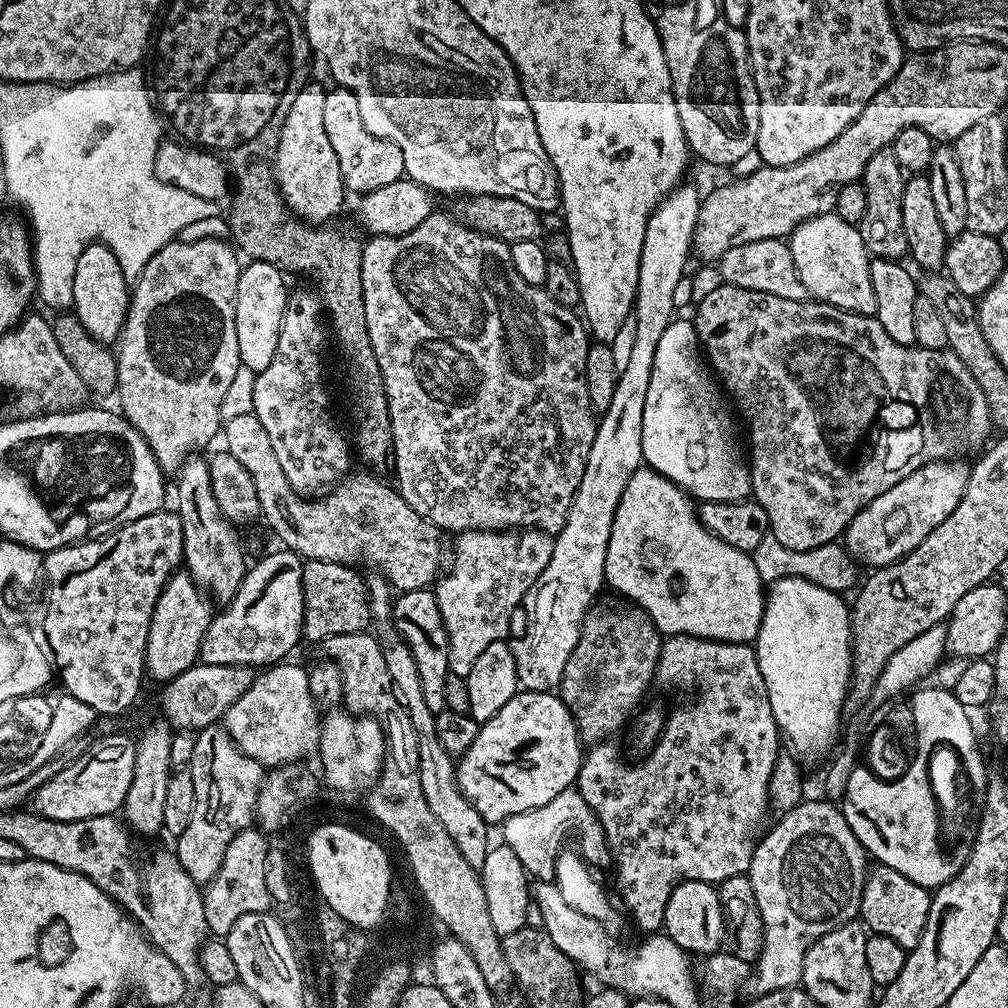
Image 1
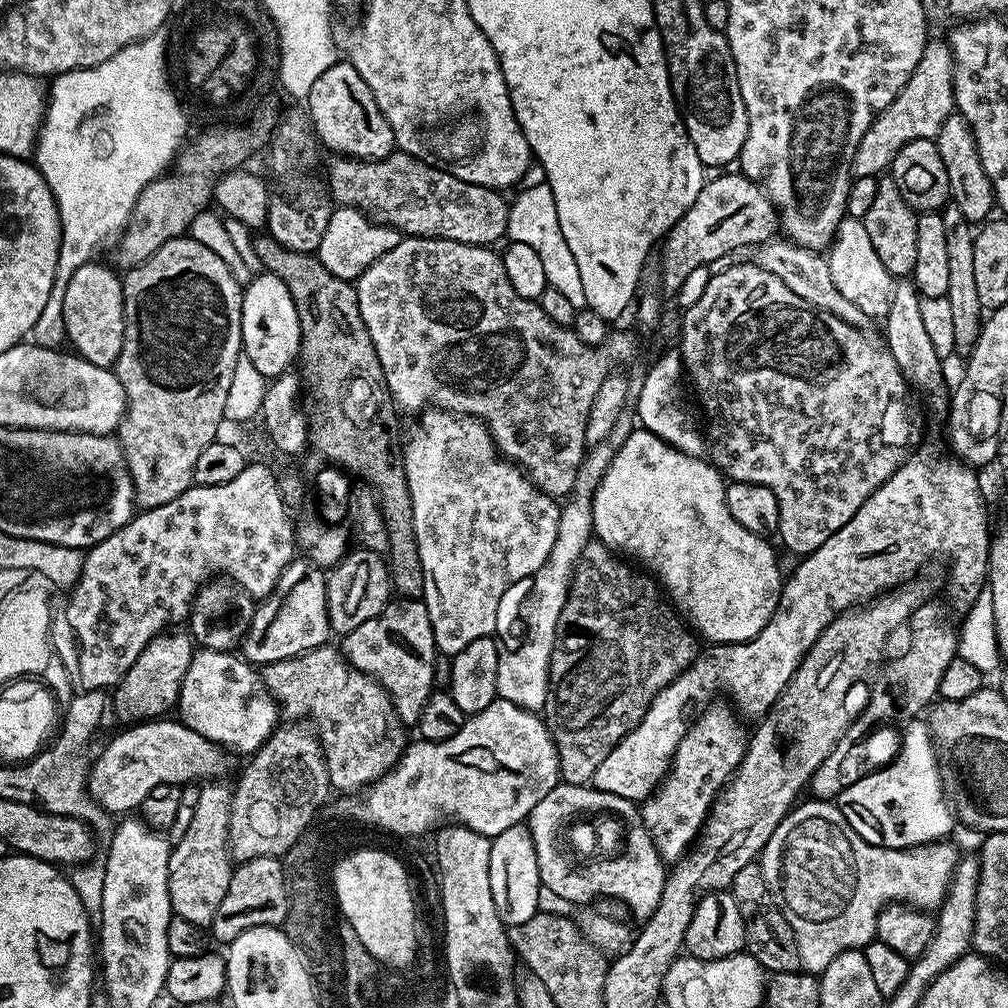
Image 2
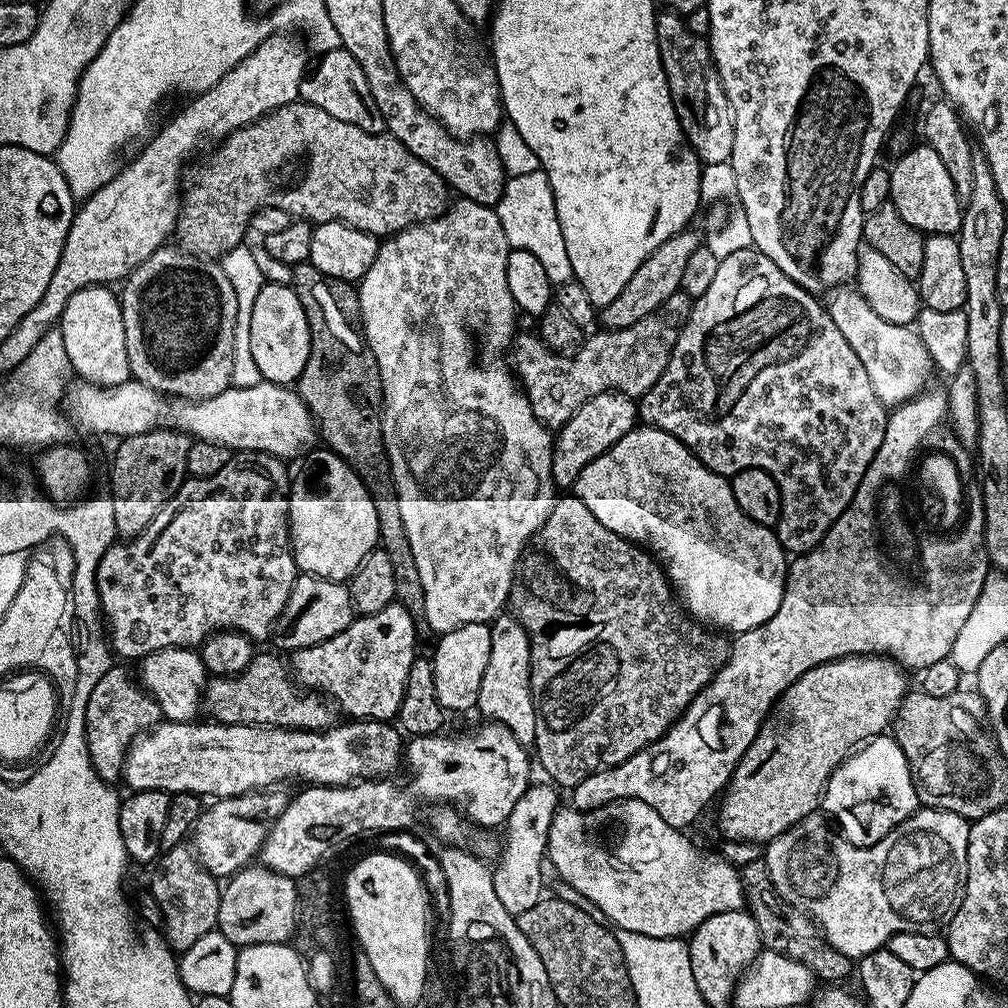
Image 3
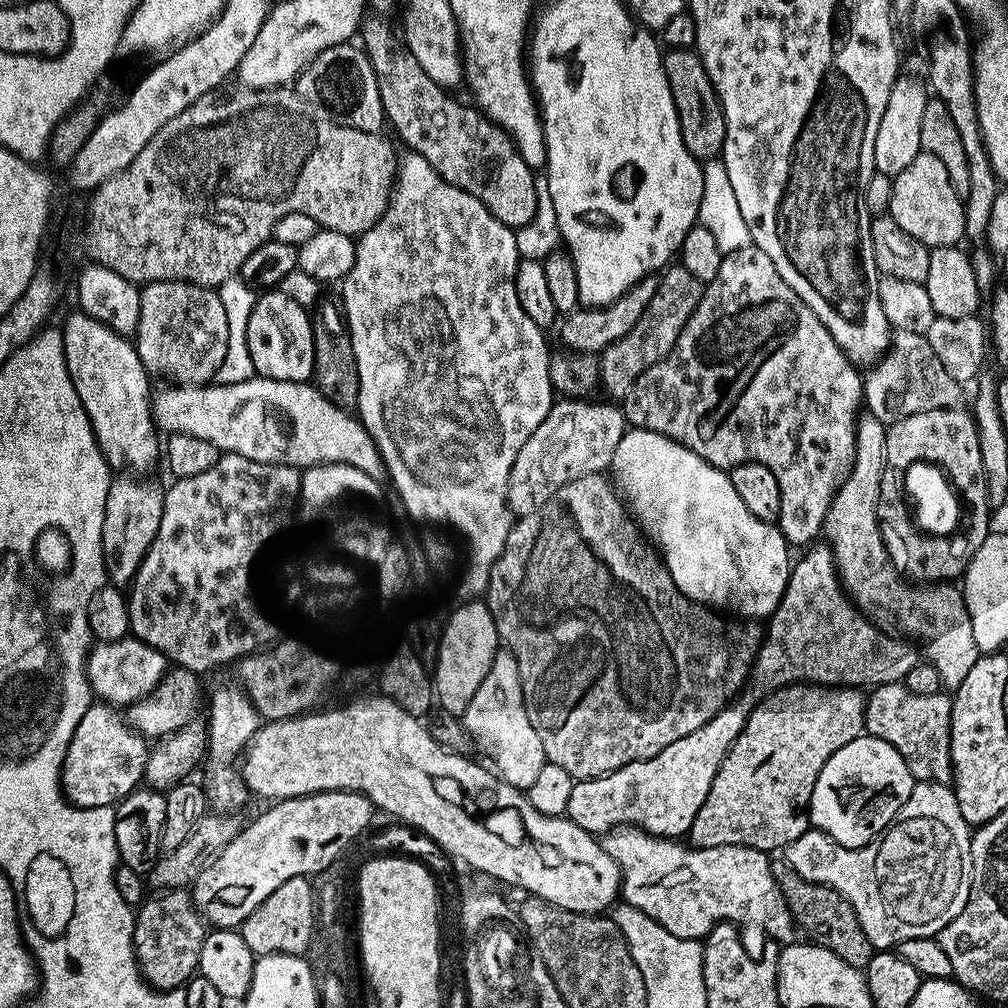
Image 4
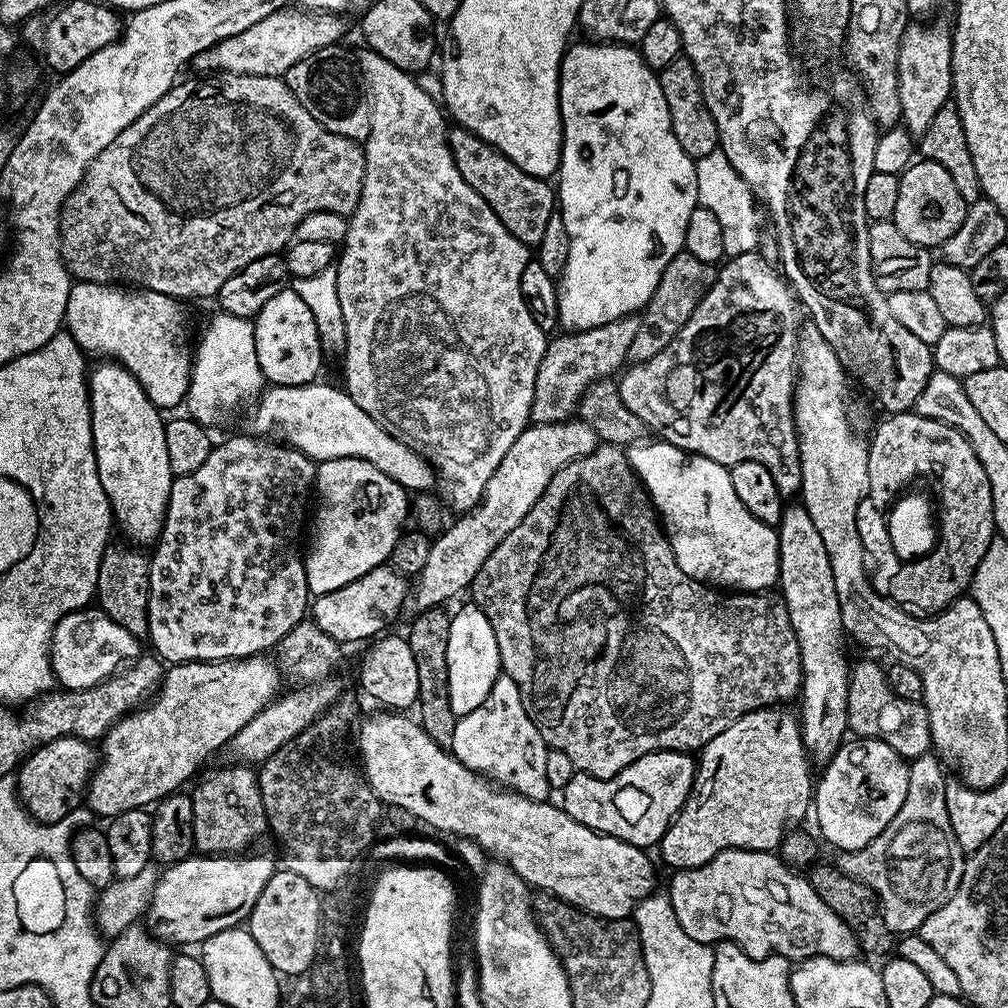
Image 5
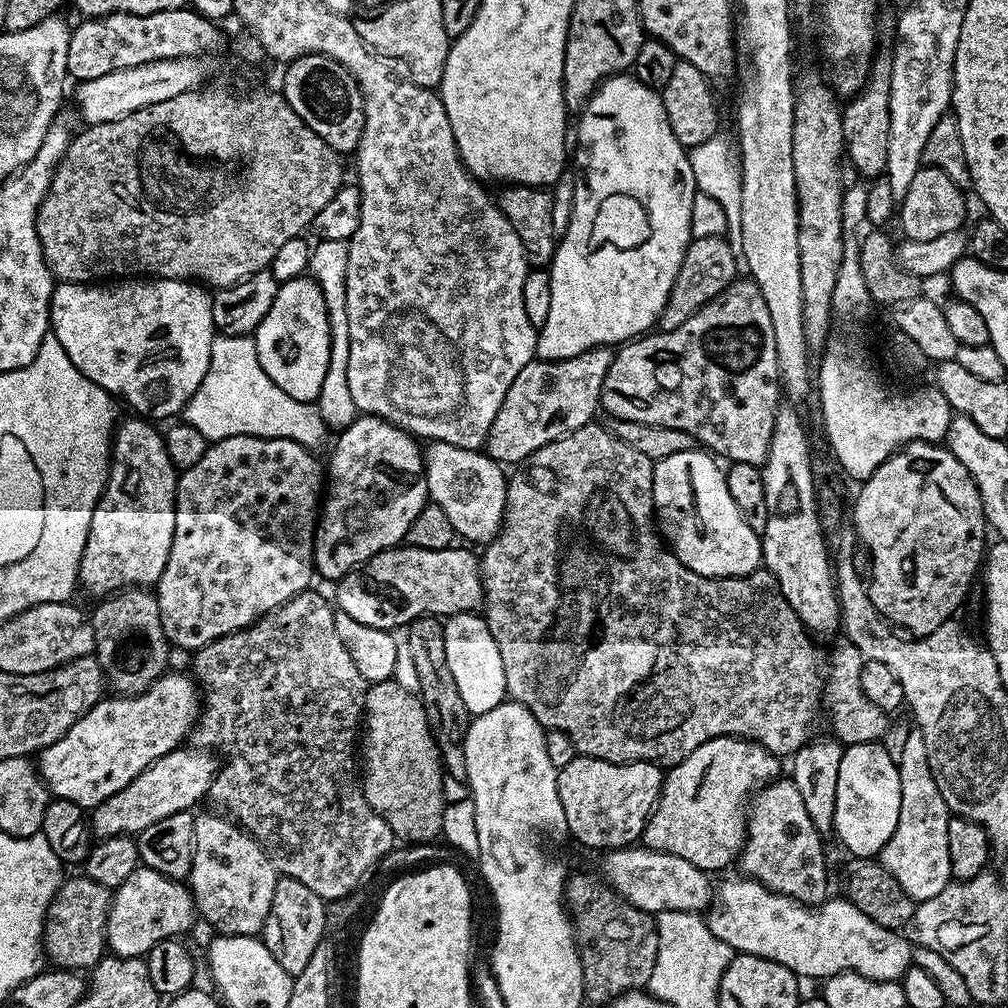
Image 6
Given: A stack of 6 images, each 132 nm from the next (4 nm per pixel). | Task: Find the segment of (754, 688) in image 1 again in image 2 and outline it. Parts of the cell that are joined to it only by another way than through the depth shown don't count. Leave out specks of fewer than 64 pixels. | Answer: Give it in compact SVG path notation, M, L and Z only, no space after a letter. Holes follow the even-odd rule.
M713 702L703 709L688 726L688 732L682 738L678 750L674 754L672 764L668 767L668 774L660 781L659 788L643 801L640 808L640 819L644 821L644 828L652 835L652 841L660 859L665 862L677 862L688 855L695 845L707 820L716 797L728 786L728 781L736 774L740 767L744 752L750 741L749 729L744 729L745 721L741 719L735 708L728 702Z

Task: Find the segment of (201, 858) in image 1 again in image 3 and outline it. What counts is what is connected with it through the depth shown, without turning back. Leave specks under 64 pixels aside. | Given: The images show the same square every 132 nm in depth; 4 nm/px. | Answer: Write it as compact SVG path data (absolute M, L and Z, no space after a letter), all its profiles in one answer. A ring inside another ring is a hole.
M187 843L167 849L155 861L150 896L157 900L163 918L162 936L169 948L183 954L202 938L202 934L216 928L218 902L222 884L196 860L196 853ZM156 868L156 869L155 869ZM164 932L164 933L163 933Z

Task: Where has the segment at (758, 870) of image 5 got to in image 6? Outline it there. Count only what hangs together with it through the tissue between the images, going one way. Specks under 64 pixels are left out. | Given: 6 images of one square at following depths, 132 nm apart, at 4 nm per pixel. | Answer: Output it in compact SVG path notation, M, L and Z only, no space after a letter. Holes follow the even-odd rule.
M739 879L728 880L721 888L719 885L714 896L714 907L706 916L714 935L722 938L722 942L726 942L737 953L745 956L765 956L767 960L786 966L797 978L809 976L817 982L840 972L857 972L871 980L900 980L906 969L913 967L913 941L895 928L878 926L874 918L866 918L866 914L862 914L862 910L858 910L858 906L851 904L848 899L829 898L823 904L809 906L791 900L789 896L772 892L757 880Z

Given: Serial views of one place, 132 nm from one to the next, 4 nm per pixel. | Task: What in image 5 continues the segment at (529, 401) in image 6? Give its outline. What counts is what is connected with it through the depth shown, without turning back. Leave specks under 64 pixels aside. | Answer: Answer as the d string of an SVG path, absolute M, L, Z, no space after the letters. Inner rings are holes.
M633 314L618 318L614 322L606 322L606 326L553 335L538 366L531 423L561 423L569 419L579 409L582 394L595 380L606 380L619 373L628 360L628 351L634 343L639 321L639 315Z

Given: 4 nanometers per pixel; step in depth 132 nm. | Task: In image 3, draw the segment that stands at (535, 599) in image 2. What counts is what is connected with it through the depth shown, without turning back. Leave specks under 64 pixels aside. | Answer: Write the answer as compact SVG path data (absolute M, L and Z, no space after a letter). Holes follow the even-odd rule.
M497 618L491 621L490 662L486 662L486 674L482 674L482 686L478 690L476 708L489 721L506 726L518 743L525 746L536 742L536 707L532 701L530 674L530 642L526 630L515 618Z

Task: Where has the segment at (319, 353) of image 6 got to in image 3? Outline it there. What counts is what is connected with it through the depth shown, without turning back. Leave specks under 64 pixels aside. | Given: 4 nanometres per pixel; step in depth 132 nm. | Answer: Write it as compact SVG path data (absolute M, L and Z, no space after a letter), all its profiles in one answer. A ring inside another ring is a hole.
M265 282L258 298L254 298L250 314L250 354L254 354L254 363L267 383L292 386L300 379L310 358L312 331L296 289L284 284Z

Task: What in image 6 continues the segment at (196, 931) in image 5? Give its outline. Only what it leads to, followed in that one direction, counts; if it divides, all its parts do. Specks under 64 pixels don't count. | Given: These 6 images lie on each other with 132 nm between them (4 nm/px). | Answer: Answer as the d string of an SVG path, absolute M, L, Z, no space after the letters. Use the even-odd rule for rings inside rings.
M139 866L135 868L132 874L130 874L128 880L125 881L125 883L119 888L115 889L115 891L112 893L112 909L108 912L108 942L106 948L107 951L114 956L125 956L126 958L134 958L135 956L139 956L144 958L147 957L147 954L151 948L158 946L158 942L183 937L185 935L183 932L186 931L192 923L197 923L197 920L198 913L196 911L196 901L192 899L192 894L187 883L166 878L162 874L158 874L158 870L150 870L149 868Z

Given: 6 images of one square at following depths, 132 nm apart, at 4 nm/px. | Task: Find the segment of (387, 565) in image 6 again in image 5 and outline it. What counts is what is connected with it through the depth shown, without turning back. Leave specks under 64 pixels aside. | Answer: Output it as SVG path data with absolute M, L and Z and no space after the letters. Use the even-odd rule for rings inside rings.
M381 566L362 574L362 578L354 578L354 582L346 582L346 586L338 590L330 590L330 594L315 597L311 601L310 619L318 626L318 630L330 634L330 638L345 645L352 644L355 640L371 641L387 629L384 627L396 615L404 612L404 600L409 595L409 589L409 581L395 568Z

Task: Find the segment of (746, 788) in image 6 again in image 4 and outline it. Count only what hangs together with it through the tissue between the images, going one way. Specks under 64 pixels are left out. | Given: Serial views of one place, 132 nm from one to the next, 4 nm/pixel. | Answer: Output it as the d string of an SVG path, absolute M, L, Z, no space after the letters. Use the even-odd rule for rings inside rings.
M797 682L767 693L764 699L759 701L756 707L752 709L752 713L748 716L748 721L742 730L742 734L738 734L738 738L730 746L727 758L718 767L718 772L710 784L710 792L707 794L706 800L703 802L701 809L698 810L698 814L688 831L687 839L690 841L691 847L713 848L714 846L734 846L735 844L741 844L747 848L757 848L759 852L772 854L775 853L775 848L783 850L787 848L790 842L794 842L794 838L798 838L802 833L809 831L808 807L812 801L814 782L818 782L818 774L822 774L822 766L826 766L830 754L842 750L842 746L846 746L846 742L854 742L854 738L865 735L865 699L865 693L856 686L829 686L811 682Z

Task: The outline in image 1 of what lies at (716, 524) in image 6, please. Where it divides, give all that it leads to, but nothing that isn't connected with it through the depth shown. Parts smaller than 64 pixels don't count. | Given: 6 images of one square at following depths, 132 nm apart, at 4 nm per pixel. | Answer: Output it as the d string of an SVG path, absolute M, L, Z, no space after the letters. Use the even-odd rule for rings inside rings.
M642 466L626 482L626 490L622 492L622 498L618 502L618 510L614 514L614 526L610 530L610 542L606 546L606 566L604 567L604 583L610 589L621 592L625 601L631 602L637 608L643 608L644 613L654 622L654 626L660 631L661 637L669 636L697 636L707 640L721 640L722 642L734 642L746 644L755 641L760 623L764 617L764 602L766 599L766 585L758 574L758 566L754 566L751 555L715 536L712 531L700 521L700 514L693 497L689 496L683 488L672 480L667 480L662 474L658 474L653 468Z

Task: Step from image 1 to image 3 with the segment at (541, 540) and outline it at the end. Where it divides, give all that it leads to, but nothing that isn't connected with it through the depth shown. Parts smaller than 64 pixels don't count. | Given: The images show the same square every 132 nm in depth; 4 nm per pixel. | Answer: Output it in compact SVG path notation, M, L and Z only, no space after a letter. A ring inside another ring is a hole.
M463 198L457 199L457 201L457 204L455 201L441 216L436 216L433 220L423 220L420 224L415 224L406 230L397 232L395 236L387 237L387 239L381 243L380 249L376 251L374 262L370 262L370 270L366 270L364 277L358 281L358 295L360 298L359 327L362 329L364 343L367 344L368 349L372 351L376 359L376 365L380 371L380 385L382 386L382 394L384 395L384 402L380 410L382 438L386 446L388 461L392 467L392 477L394 478L394 486L398 494L398 510L402 510L402 523L406 525L406 538L410 538L410 550L414 550L414 563L418 565L418 575L422 578L422 590L426 598L426 606L424 607L422 620L423 623L428 623L429 626L436 631L436 634L443 634L450 630L458 630L462 626L470 626L471 624L488 624L503 613L500 612L503 608L505 611L512 594L512 581L516 579L516 569L519 565L520 557L524 555L524 549L528 547L529 540L536 535L537 530L542 526L542 522L546 522L550 510L554 510L558 499L558 487L555 481L552 480L553 433L549 431L545 425L541 424L539 418L534 414L534 410L530 406L528 397L524 394L524 389L519 379L513 375L509 365L506 363L506 353L511 349L514 343L514 337L518 332L518 329L516 329L518 309L514 298L510 298L510 286L506 286L506 258L508 257L510 247L506 234L503 233L502 222L499 221L499 214L495 207L487 204L479 204L473 200L465 200ZM476 344L480 347L480 353L478 353L477 356L472 353L476 348ZM504 360L506 365L504 365Z

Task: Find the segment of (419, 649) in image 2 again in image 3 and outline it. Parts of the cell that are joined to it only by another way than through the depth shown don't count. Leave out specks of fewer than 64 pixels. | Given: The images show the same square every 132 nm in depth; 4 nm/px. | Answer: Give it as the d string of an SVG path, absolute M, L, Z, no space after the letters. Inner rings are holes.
M395 602L378 610L378 614L357 615L352 624L334 634L334 638L291 653L294 679L301 689L323 694L345 712L345 717L395 721L400 715L402 694L406 694L410 666L418 659L416 624L417 617Z

